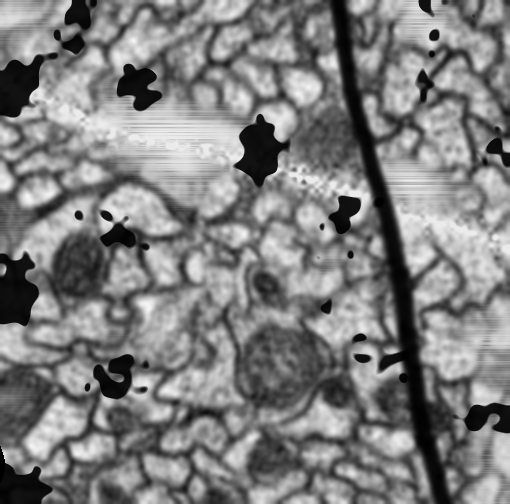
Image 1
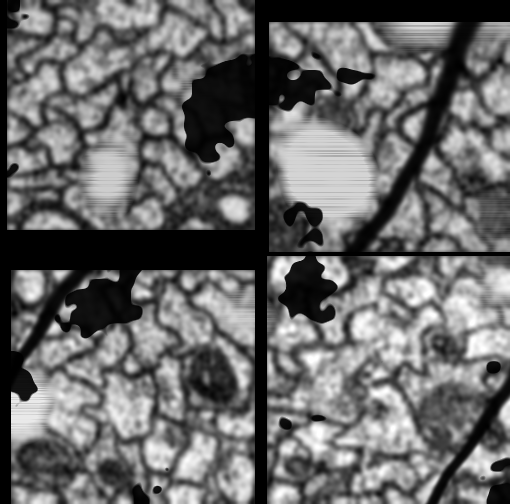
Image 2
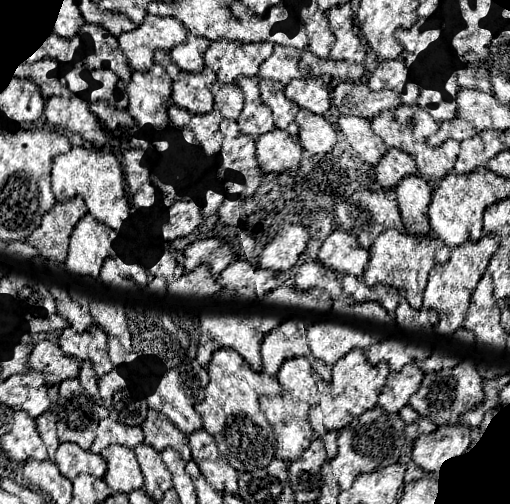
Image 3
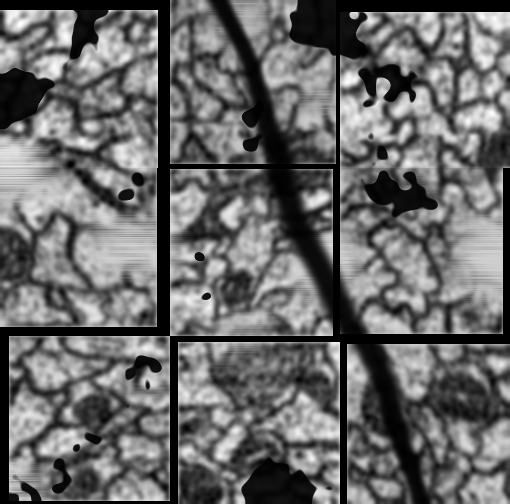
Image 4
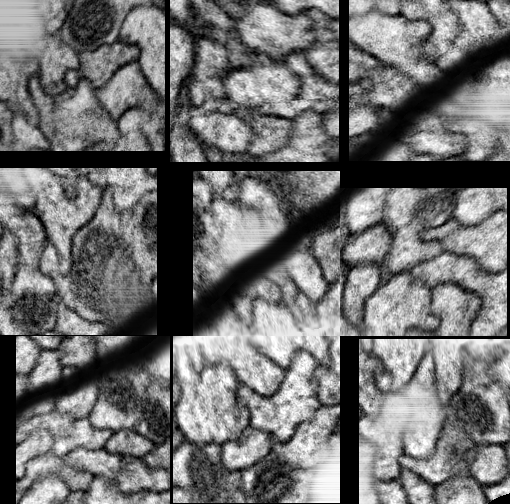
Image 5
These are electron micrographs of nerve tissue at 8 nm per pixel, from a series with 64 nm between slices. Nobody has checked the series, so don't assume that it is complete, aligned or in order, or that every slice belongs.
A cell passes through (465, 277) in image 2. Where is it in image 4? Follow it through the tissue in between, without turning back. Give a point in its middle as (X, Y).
(254, 246)

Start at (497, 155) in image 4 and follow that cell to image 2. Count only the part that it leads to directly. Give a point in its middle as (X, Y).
(477, 165)

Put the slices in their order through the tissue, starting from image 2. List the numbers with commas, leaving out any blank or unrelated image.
2, 1, 5, 3, 4

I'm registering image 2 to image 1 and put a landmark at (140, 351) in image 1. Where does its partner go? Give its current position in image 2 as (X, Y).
(311, 405)

